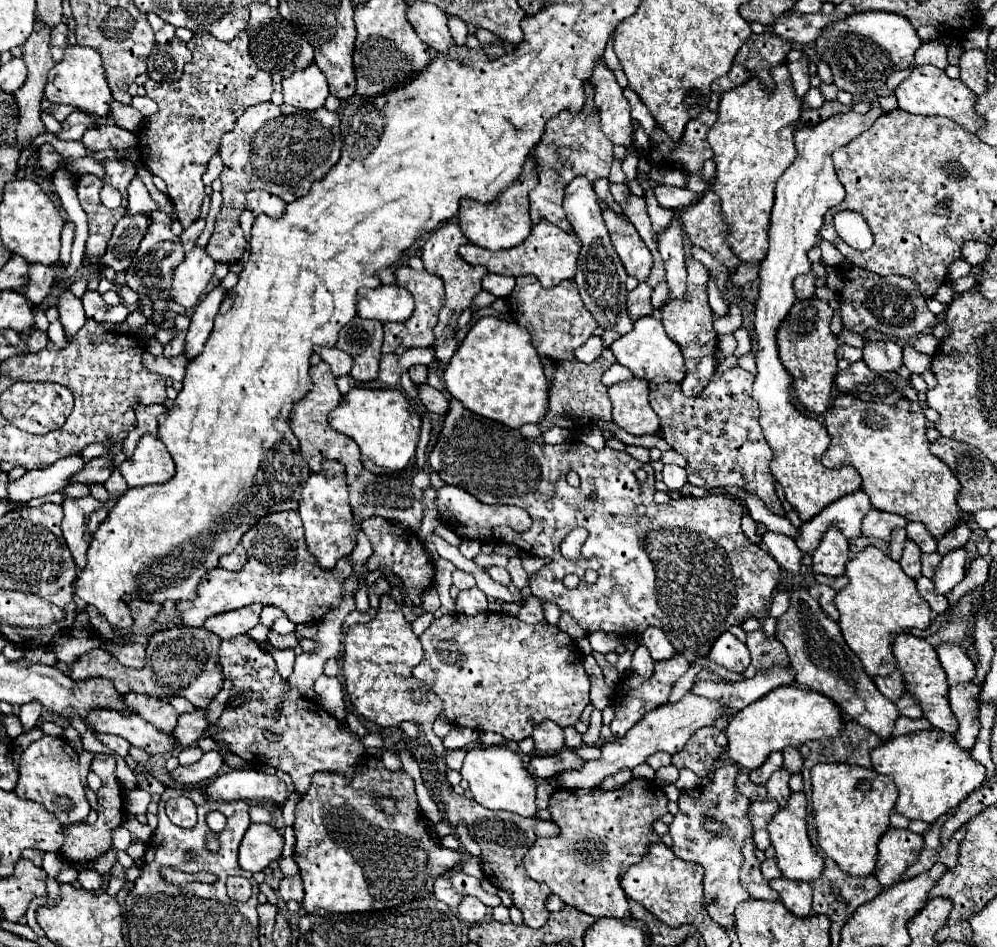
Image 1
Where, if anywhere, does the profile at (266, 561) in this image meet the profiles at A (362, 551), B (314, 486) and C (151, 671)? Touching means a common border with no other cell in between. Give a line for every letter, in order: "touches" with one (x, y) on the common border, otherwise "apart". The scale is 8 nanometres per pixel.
A: touches (353, 564)
B: touches (310, 551)
C: touches (190, 626)

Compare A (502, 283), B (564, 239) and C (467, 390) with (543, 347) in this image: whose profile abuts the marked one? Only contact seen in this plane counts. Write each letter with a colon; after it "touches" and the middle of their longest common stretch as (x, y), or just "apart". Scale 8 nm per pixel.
A: touches (512, 288)
B: touches (540, 282)
C: touches (529, 336)

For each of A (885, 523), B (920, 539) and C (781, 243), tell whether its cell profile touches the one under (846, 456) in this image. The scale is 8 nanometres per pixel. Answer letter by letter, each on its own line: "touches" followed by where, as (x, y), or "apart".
A: touches (891, 512)
B: touches (925, 527)
C: touches (840, 466)

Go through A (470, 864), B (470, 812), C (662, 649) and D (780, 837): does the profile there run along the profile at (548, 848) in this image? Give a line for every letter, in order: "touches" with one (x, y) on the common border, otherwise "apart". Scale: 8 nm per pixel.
A: apart
B: touches (528, 850)
C: apart
D: apart

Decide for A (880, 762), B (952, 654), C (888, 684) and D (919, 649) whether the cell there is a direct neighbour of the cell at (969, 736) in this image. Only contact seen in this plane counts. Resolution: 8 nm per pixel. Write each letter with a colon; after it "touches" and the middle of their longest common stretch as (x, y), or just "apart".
A: touches (959, 745)
B: touches (961, 681)
C: apart
D: touches (952, 711)

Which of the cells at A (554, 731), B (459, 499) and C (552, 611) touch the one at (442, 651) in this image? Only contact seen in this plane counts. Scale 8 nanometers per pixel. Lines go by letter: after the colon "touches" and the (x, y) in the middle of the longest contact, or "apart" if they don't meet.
A: touches (546, 720)
B: apart
C: touches (551, 624)

